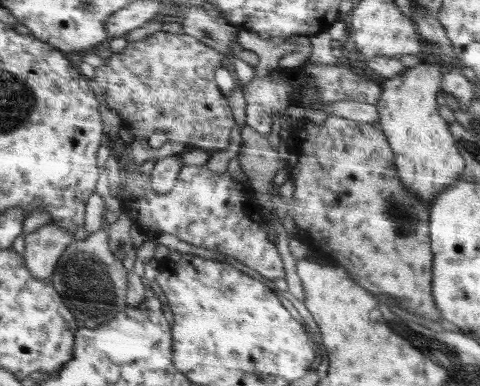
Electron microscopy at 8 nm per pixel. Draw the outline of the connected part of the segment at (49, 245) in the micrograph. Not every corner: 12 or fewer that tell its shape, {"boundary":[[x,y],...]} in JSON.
{"boundary":[[48,223],[25,236],[27,269],[51,279],[74,233]]}

